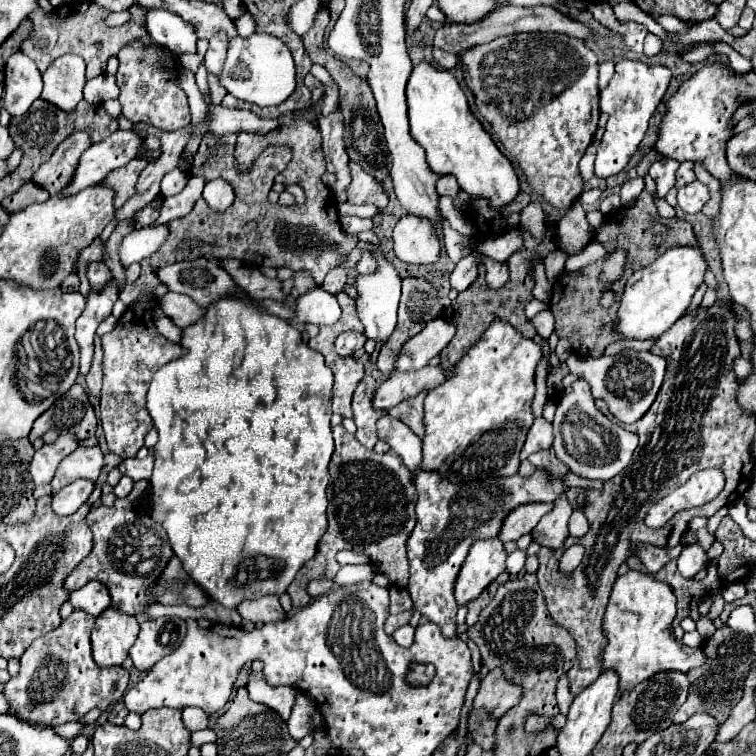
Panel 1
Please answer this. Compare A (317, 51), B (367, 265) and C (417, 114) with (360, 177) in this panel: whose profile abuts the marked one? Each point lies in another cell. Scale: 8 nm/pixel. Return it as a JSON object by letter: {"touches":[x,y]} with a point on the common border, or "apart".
{"A":{"touches":[366,171]},"B":"apart","C":"apart"}

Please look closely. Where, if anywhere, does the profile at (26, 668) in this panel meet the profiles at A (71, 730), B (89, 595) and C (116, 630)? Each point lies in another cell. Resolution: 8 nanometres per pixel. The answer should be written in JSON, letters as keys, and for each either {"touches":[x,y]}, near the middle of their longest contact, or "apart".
{"A":{"touches":[64,723]},"B":{"touches":[85,611]},"C":{"touches":[91,650]}}

